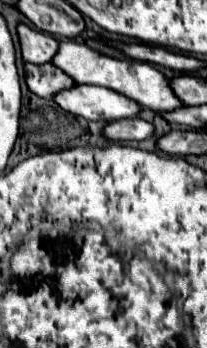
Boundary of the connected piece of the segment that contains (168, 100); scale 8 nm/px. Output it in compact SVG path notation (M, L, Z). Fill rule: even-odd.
M59 42L59 50L53 56L51 64L55 64L67 76L71 76L75 80L75 84L95 84L95 86L103 86L103 88L115 90L115 92L135 100L139 106L149 108L153 112L159 112L163 108L183 106L183 104L179 104L177 96L171 92L169 80L159 70L155 70L153 66L137 62L137 60L115 60L115 58L103 56L103 54L87 48L85 44Z

